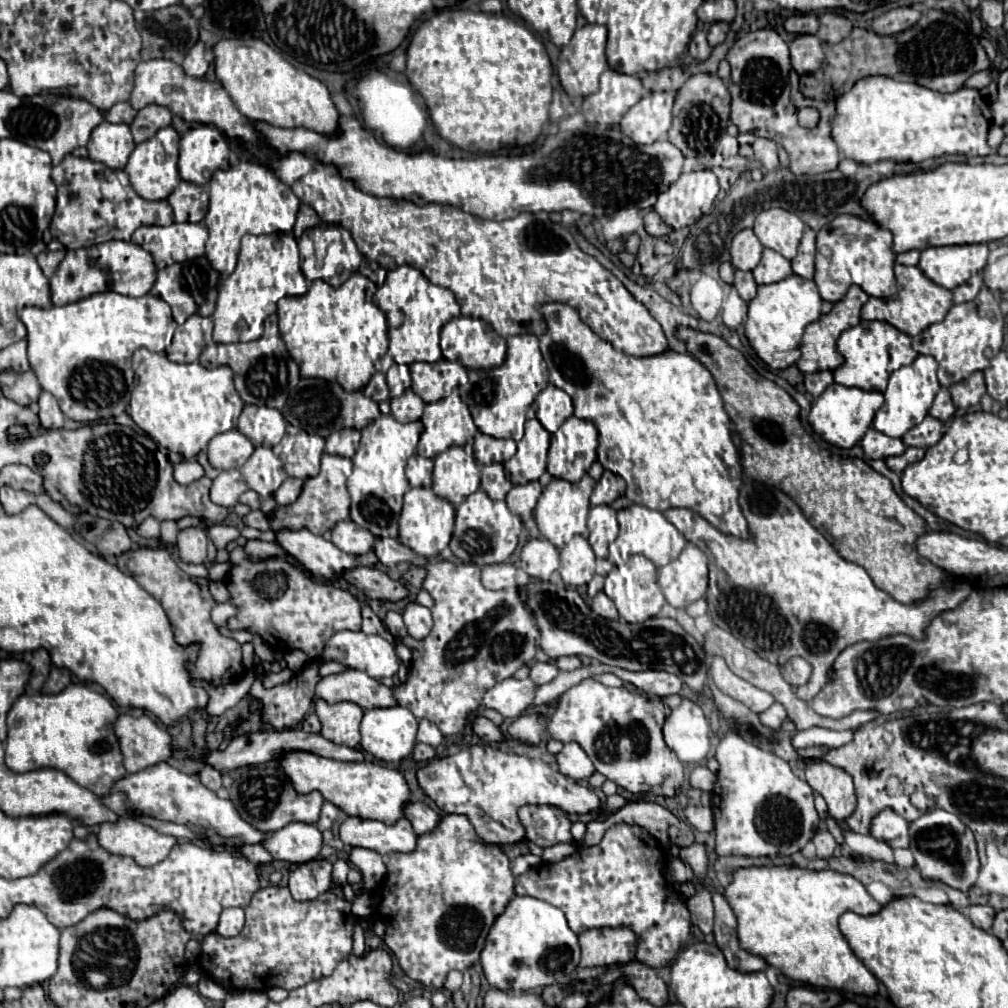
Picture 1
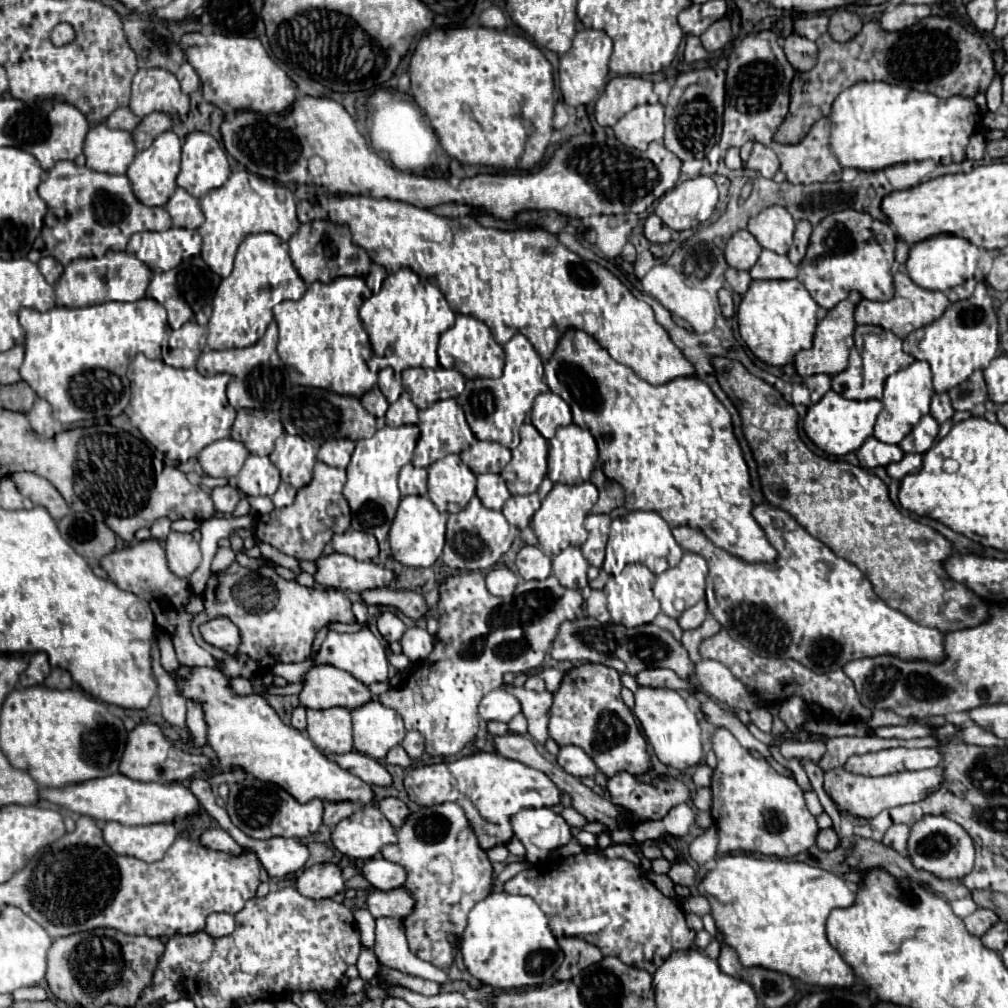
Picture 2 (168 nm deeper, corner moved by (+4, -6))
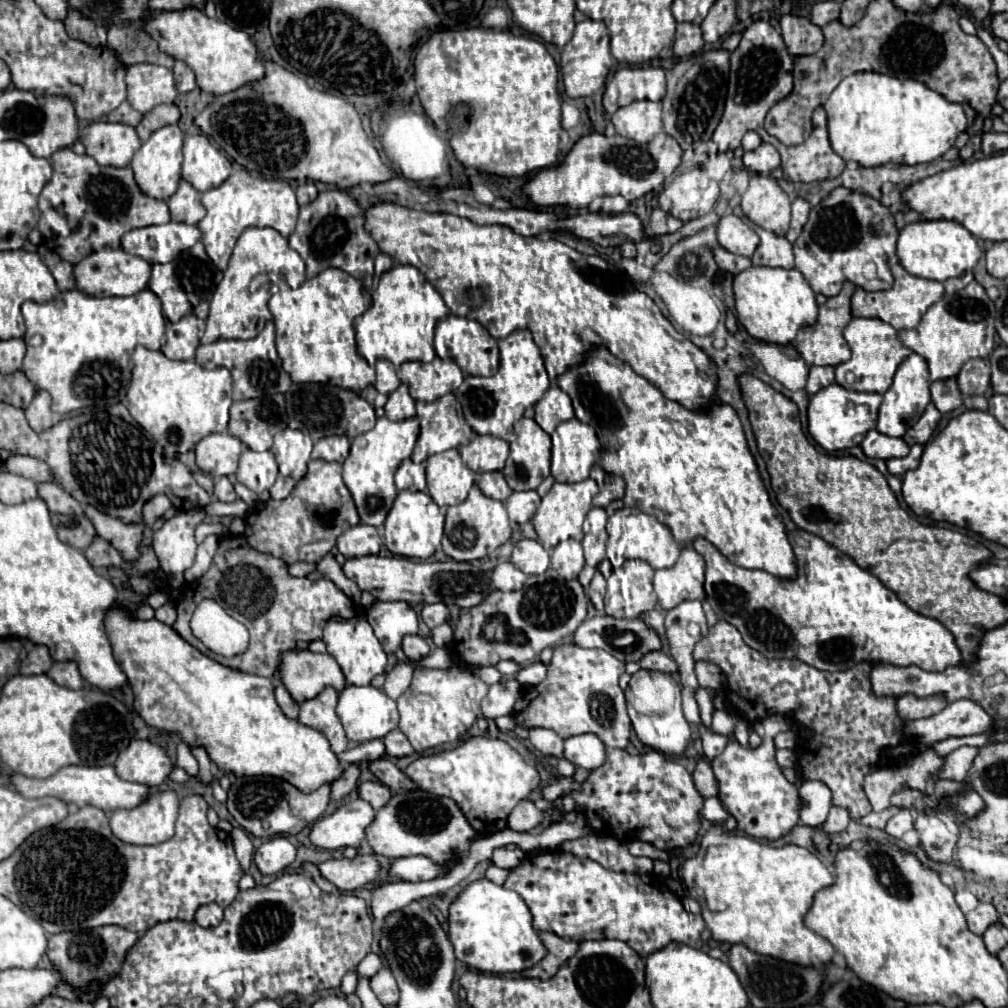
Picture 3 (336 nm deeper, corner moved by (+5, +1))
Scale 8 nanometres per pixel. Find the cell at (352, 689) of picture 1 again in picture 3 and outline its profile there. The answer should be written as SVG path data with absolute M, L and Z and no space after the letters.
M297 648L289 650L281 656L279 670L281 670L281 678L283 678L285 688L289 690L293 700L299 702L299 704L321 694L327 686L333 686L337 692L341 692L345 688L345 676L343 676L341 668L333 660L333 656L329 656L327 652L325 654L313 654L309 650L297 650Z

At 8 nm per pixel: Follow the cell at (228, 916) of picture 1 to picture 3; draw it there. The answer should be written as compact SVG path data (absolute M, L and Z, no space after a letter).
M205 904L195 914L195 922L203 928L217 926L217 924L221 924L221 920L223 920L223 908L217 904Z

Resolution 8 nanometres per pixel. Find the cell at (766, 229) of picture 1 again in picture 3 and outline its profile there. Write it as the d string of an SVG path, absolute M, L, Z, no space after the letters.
M753 176L749 188L741 198L743 214L763 230L785 236L791 220L789 196L779 188L771 176Z

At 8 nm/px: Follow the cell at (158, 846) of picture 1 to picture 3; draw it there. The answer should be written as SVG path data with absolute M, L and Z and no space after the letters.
M155 792L133 810L113 812L109 818L109 826L111 826L111 832L127 844L153 846L153 844L161 844L161 842L169 840L175 834L177 810L179 810L179 798L175 792Z

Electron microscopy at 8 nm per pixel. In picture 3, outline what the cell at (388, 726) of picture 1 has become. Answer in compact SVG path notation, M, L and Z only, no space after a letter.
M347 686L339 694L337 716L341 718L347 738L357 744L363 744L375 738L385 738L391 730L397 728L397 720L399 720L395 700L391 700L383 690L377 690L373 686Z

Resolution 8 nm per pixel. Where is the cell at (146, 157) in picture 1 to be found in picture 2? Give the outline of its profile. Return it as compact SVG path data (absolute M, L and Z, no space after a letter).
M166 131L158 139L154 139L154 143L146 151L140 151L136 155L136 159L128 167L126 175L132 183L134 195L142 203L146 203L150 207L156 207L156 205L166 205L168 203L170 195L176 189L178 171L180 171L180 139L174 131Z

